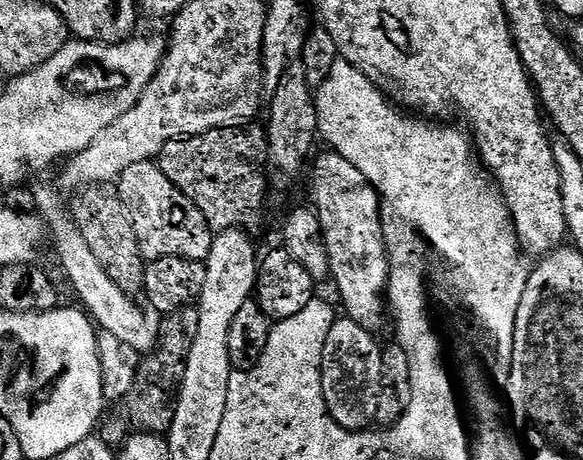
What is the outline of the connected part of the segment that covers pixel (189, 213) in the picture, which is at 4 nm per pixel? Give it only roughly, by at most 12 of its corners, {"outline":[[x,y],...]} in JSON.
{"outline":[[159,165],[114,190],[144,261],[203,263],[214,234]]}

